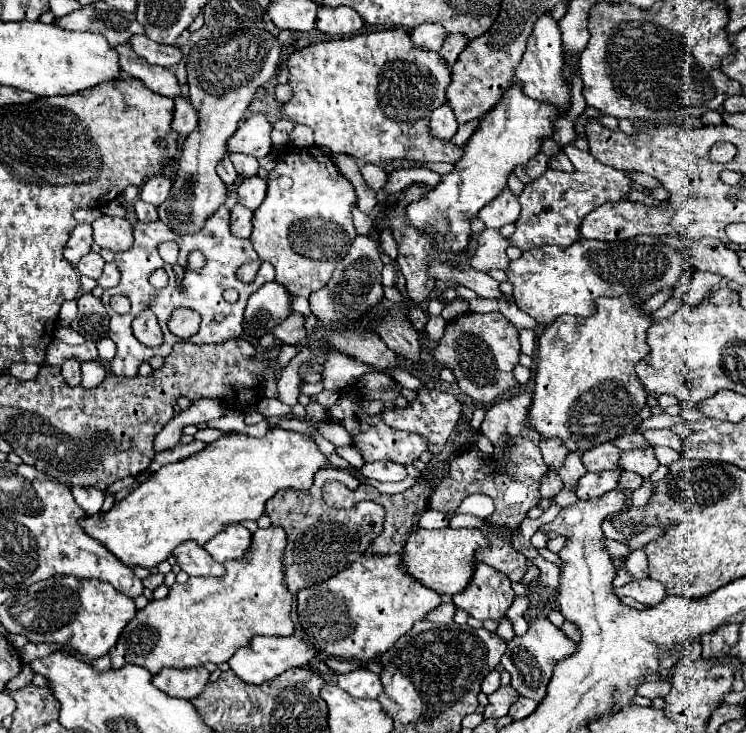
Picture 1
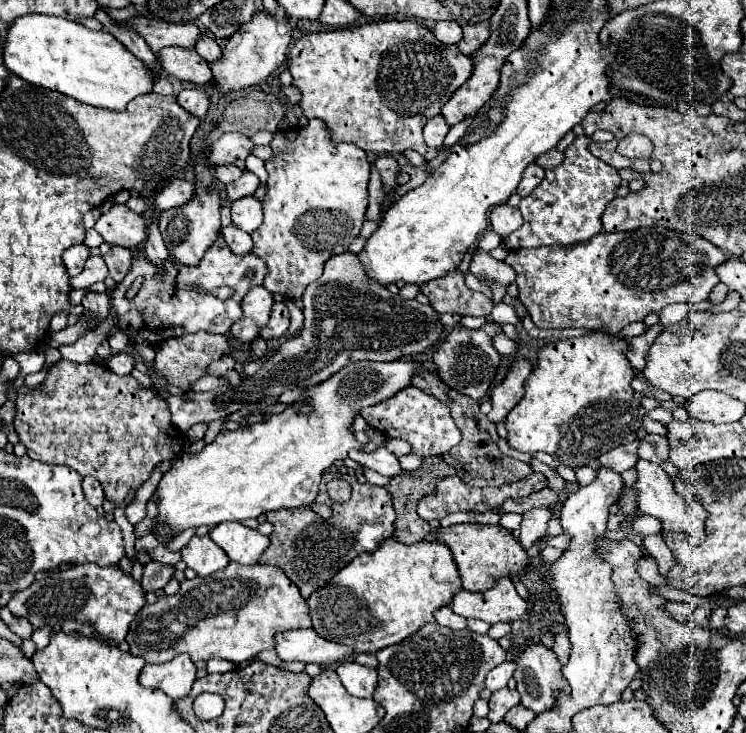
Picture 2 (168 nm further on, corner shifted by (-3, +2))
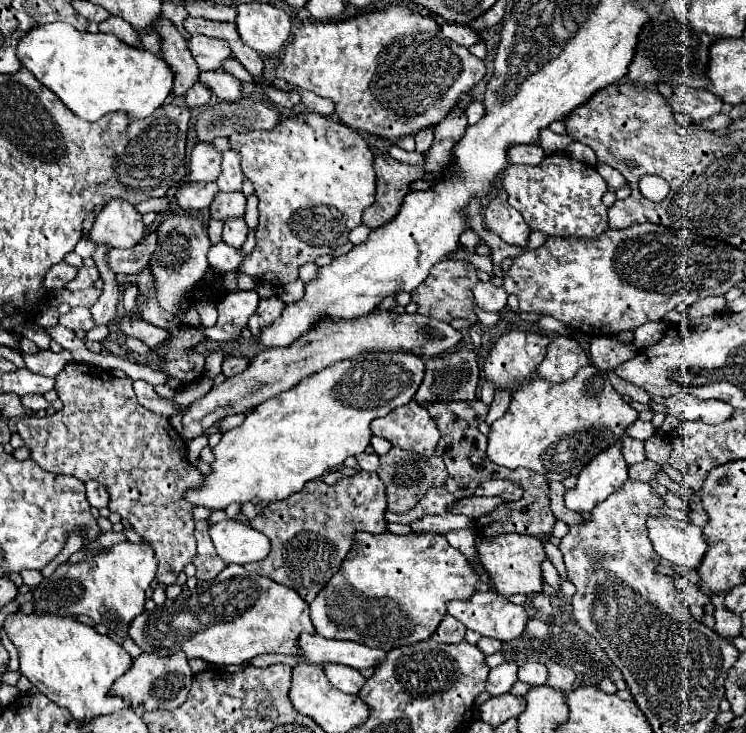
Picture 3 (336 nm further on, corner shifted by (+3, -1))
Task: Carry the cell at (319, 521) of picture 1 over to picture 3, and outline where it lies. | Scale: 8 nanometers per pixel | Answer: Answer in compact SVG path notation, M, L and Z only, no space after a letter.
M360 471L354 477L340 477L328 485L322 479L306 483L300 493L290 495L286 501L266 505L250 525L262 531L270 543L270 555L258 563L246 565L248 571L266 575L280 585L294 589L306 603L310 603L330 577L340 569L344 557L362 529L376 529L386 533L386 489L378 473Z

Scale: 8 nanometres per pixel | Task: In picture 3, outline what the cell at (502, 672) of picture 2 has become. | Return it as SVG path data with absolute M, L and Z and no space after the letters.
M502 663L494 669L490 669L486 679L486 691L490 695L504 695L510 691L510 687L516 683L516 663Z

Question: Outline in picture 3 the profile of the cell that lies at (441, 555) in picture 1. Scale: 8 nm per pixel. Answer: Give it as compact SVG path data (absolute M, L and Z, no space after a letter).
M504 533L490 539L482 539L480 535L476 535L476 547L478 547L478 567L482 567L482 571L488 573L492 591L504 597L542 591L544 579L542 579L540 563L544 561L546 553L542 549L540 539L530 535L518 535L518 533Z

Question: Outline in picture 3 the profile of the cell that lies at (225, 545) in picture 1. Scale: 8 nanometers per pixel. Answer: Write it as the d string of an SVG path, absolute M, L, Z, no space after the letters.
M220 521L210 527L210 537L224 563L254 563L268 555L270 541L250 525Z

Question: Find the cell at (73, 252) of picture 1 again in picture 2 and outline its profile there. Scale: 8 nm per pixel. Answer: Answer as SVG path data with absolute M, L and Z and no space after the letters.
M84 244L68 248L68 250L64 252L64 256L62 256L62 260L64 260L64 264L66 264L66 270L68 270L68 276L80 274L84 262L88 260L88 256L90 256L90 252L88 252L88 248L86 248Z

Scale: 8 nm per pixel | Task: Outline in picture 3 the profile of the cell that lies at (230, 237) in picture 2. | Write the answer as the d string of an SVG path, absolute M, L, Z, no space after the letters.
M216 243L210 247L208 251L208 261L210 261L210 267L218 269L218 271L236 271L238 265L242 263L244 255L242 255L242 249L234 249L230 247L228 243Z

